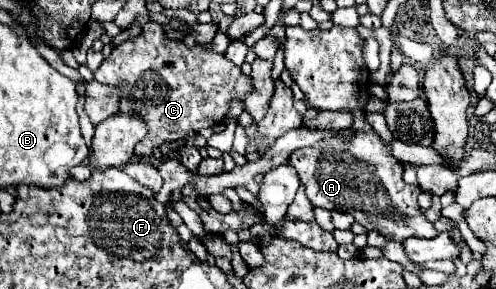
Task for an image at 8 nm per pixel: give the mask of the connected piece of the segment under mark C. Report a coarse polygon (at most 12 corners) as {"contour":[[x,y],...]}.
{"contour":[[156,22],[94,72],[146,118],[136,144],[218,126],[252,78]]}

